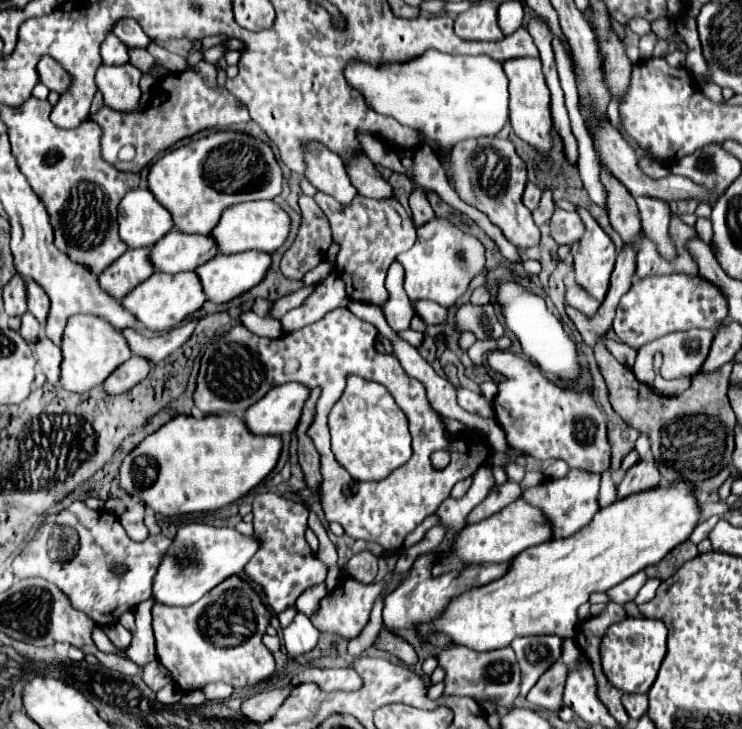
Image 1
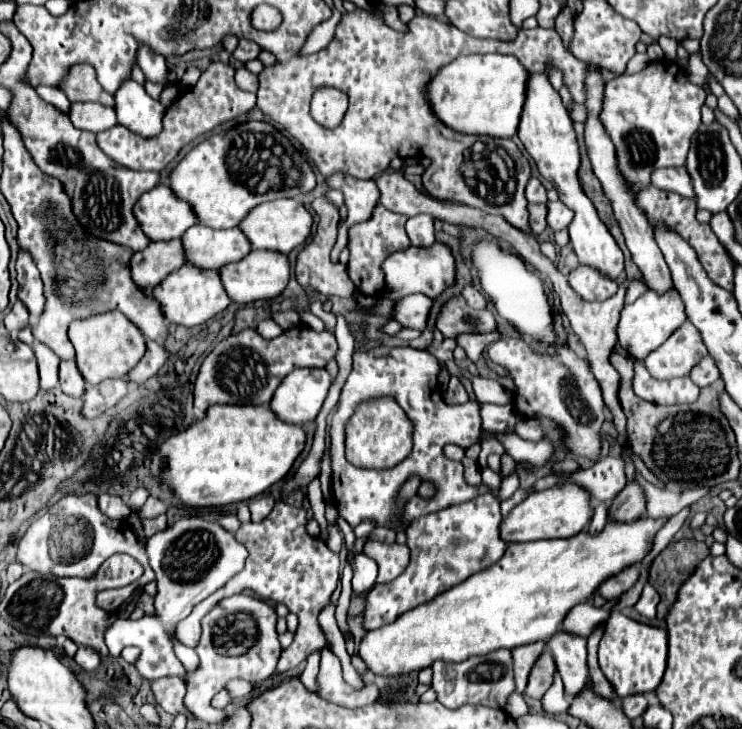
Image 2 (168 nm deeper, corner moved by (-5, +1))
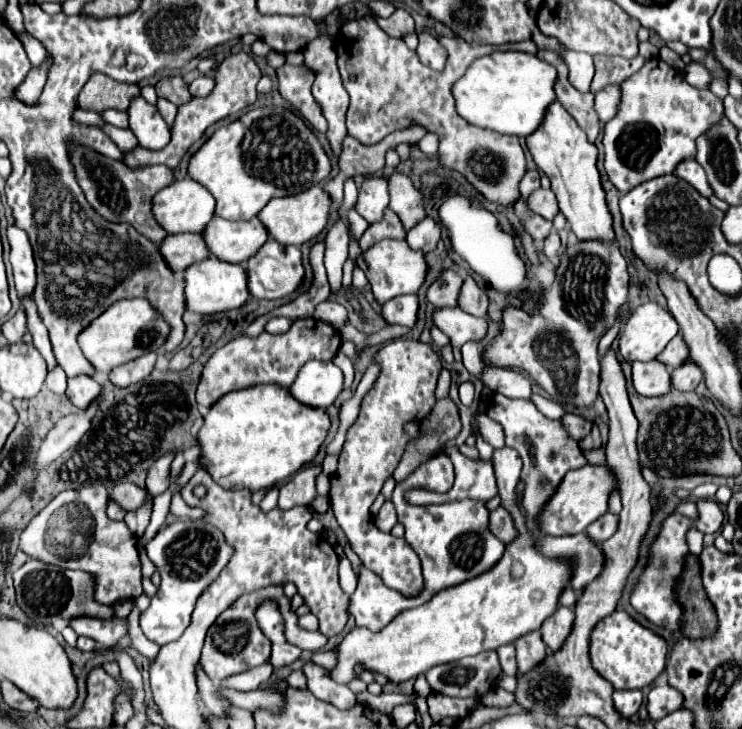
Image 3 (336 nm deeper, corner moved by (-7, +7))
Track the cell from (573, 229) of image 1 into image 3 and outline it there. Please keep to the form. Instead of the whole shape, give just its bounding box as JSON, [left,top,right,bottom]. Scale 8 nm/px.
[526,188,560,220]

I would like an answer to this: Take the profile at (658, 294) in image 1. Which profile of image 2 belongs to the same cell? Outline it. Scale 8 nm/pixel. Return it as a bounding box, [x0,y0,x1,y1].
[618,290,686,360]

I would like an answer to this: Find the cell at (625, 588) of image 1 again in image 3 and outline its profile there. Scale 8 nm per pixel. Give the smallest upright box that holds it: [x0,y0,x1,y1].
[538,532,604,592]

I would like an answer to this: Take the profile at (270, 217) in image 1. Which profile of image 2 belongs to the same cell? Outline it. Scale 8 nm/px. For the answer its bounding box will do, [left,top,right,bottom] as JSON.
[240,198,312,254]

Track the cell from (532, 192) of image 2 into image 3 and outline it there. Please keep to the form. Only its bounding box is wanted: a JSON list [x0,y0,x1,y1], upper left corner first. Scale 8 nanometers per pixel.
[520,170,540,198]

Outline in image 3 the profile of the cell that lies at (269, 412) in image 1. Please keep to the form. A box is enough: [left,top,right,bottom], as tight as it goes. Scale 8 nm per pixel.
[288,360,344,408]

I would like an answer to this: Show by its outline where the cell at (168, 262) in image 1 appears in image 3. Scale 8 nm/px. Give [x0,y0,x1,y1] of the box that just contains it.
[202,216,268,264]

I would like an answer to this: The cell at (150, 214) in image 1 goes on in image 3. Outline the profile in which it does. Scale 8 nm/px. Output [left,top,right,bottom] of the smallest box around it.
[152,178,216,234]

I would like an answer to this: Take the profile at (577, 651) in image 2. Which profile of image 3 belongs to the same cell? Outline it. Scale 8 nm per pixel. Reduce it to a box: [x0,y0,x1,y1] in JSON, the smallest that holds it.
[540,606,574,652]

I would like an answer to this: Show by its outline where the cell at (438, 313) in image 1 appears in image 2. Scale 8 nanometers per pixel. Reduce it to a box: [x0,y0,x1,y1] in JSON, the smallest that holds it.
[392,294,432,330]

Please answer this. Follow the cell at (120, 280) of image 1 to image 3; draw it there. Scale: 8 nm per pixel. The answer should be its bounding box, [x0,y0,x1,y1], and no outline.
[160,234,210,276]

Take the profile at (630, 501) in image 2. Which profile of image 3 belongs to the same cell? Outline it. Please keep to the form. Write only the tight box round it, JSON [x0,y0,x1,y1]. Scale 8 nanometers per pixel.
[586,512,620,542]

